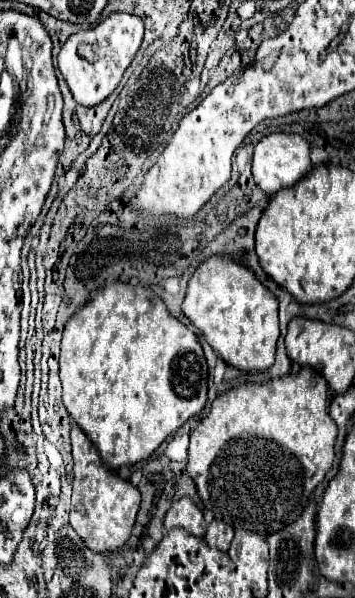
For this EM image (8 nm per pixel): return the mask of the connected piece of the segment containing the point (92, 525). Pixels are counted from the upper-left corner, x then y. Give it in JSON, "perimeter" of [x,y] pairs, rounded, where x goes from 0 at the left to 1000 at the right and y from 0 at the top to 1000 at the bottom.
{"perimeter":[[[200,707],[200,741],[206,741],[206,831],[200,831],[200,878],[217,895],[245,908],[251,918],[296,925],[330,921],[369,898],[369,885],[380,878],[380,861],[392,855],[392,818],[363,804],[324,794],[301,784],[256,744],[251,731]]]}

